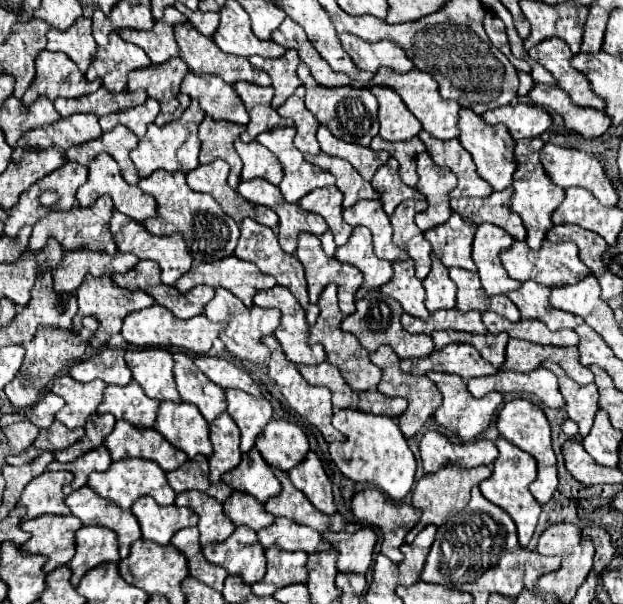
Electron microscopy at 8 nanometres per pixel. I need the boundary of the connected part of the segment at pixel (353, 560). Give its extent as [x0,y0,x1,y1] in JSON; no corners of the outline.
[325,527,377,575]

